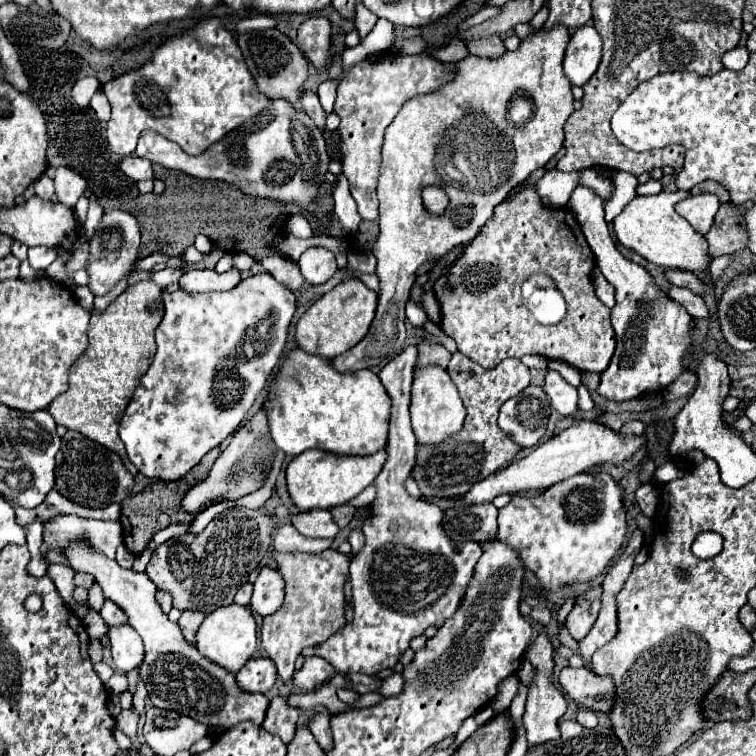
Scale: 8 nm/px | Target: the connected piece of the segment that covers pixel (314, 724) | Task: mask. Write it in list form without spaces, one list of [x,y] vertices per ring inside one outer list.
[[[320,713],[320,715],[316,715],[310,721],[310,731],[316,735],[316,741],[324,749],[324,753],[332,751],[332,747],[334,747],[334,741],[332,741],[332,733],[330,733],[328,723],[330,723],[330,715],[328,713]]]

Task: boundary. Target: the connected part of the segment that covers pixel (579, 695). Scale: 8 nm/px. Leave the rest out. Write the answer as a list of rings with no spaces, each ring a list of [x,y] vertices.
[[[564,667],[560,671],[560,687],[568,699],[586,709],[604,713],[612,709],[612,681],[600,679],[594,671],[586,667]]]

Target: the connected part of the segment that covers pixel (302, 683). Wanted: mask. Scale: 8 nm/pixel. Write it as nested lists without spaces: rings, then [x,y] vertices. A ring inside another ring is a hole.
[[[306,657],[304,665],[294,671],[292,687],[298,691],[304,691],[304,693],[310,693],[310,691],[316,691],[316,687],[320,687],[320,685],[330,683],[334,675],[336,675],[336,669],[326,659]]]

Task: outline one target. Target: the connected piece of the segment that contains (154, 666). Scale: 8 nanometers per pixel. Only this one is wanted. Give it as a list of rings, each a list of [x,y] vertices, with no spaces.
[[[88,543],[70,547],[66,557],[76,571],[94,575],[104,591],[104,597],[114,601],[128,615],[128,623],[142,637],[146,649],[142,679],[146,681],[148,697],[154,707],[176,711],[208,727],[230,729],[248,719],[258,725],[264,721],[264,711],[270,701],[264,695],[244,695],[244,691],[236,687],[232,673],[222,671],[222,667],[216,667],[212,661],[204,659],[196,647],[182,637],[178,623],[172,623],[156,603],[156,585],[146,573],[120,567],[116,561],[94,551]]]

